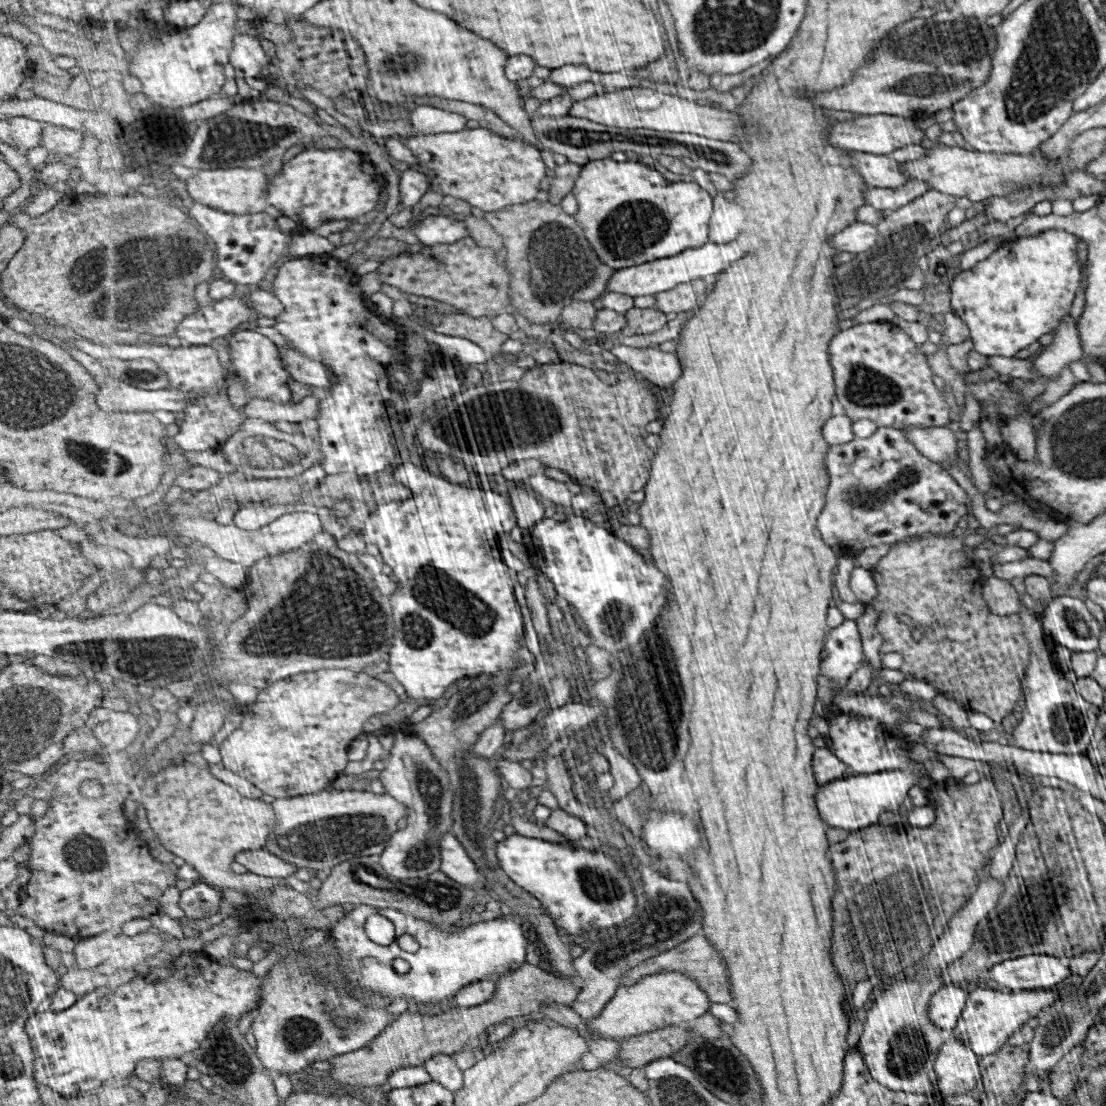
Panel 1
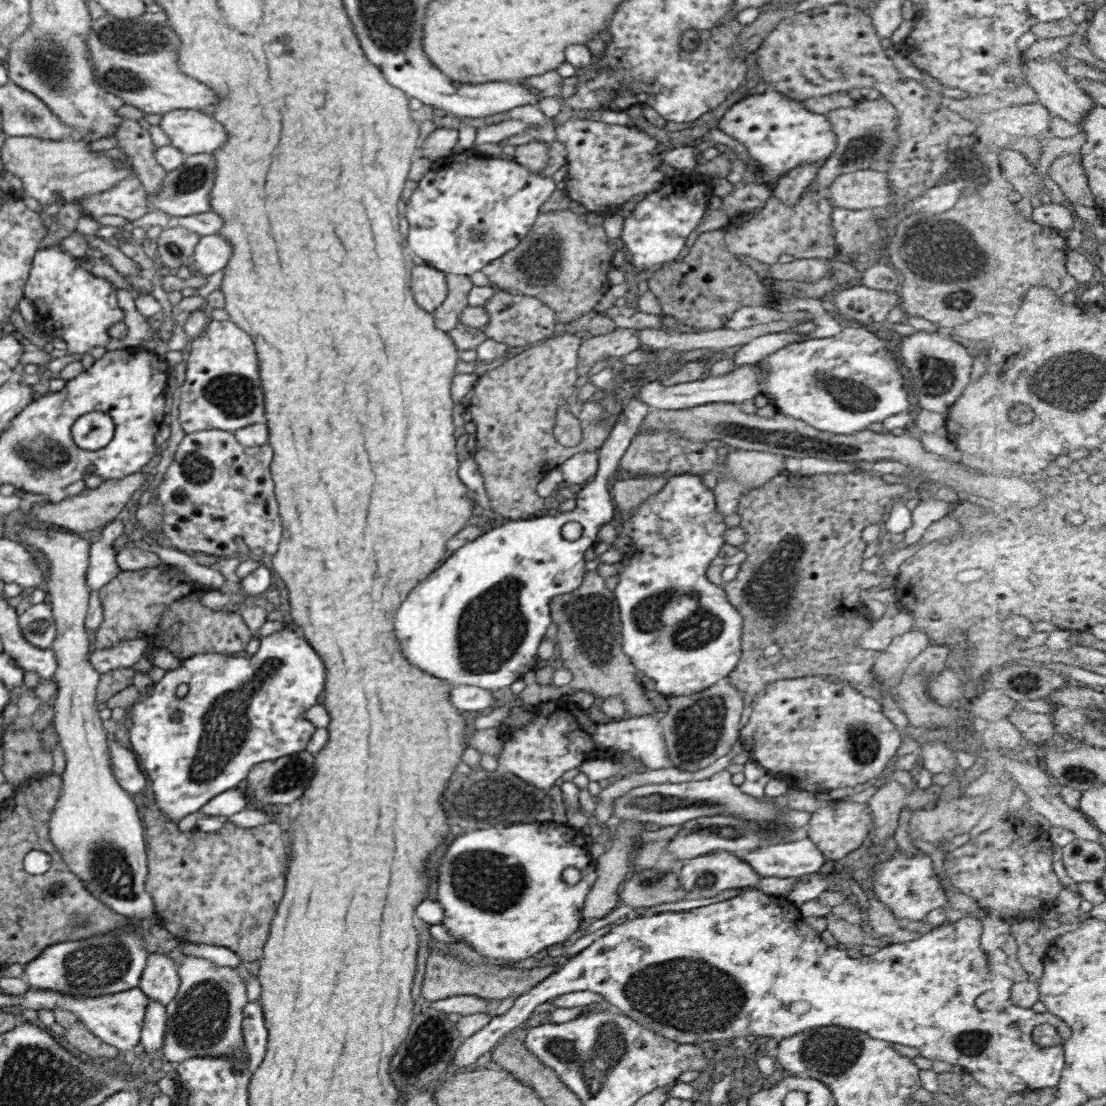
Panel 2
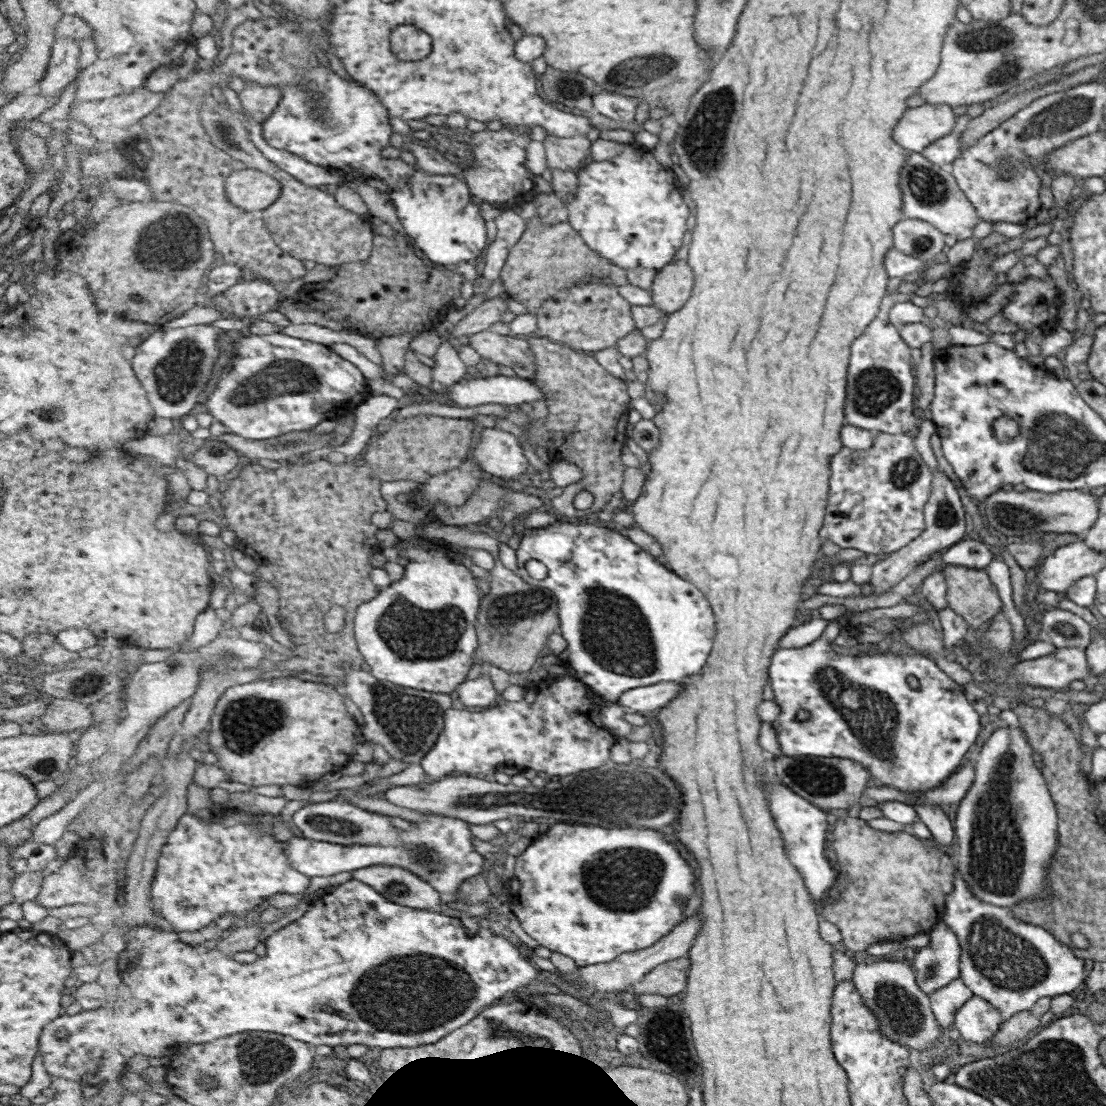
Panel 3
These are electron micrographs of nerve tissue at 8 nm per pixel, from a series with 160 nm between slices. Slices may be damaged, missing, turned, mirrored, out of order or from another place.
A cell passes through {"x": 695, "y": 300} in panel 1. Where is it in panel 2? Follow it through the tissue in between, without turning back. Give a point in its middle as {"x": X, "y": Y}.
{"x": 426, "y": 286}

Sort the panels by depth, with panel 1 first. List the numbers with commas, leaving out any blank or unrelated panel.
1, 2, 3

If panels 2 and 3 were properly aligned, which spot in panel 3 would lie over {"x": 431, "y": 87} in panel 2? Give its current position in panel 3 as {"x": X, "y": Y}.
{"x": 674, "y": 87}

